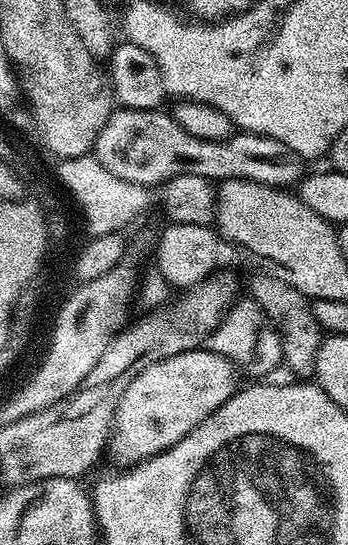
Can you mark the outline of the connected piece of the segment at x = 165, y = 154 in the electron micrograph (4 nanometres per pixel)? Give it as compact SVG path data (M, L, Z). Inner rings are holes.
M118 107L107 118L103 130L99 130L92 155L116 177L144 186L160 186L183 174L199 174L199 178L214 182L254 180L274 186L296 185L303 176L302 157L275 138L238 131L226 140L207 142L195 138L195 134L187 134L172 114L156 108L131 110Z

